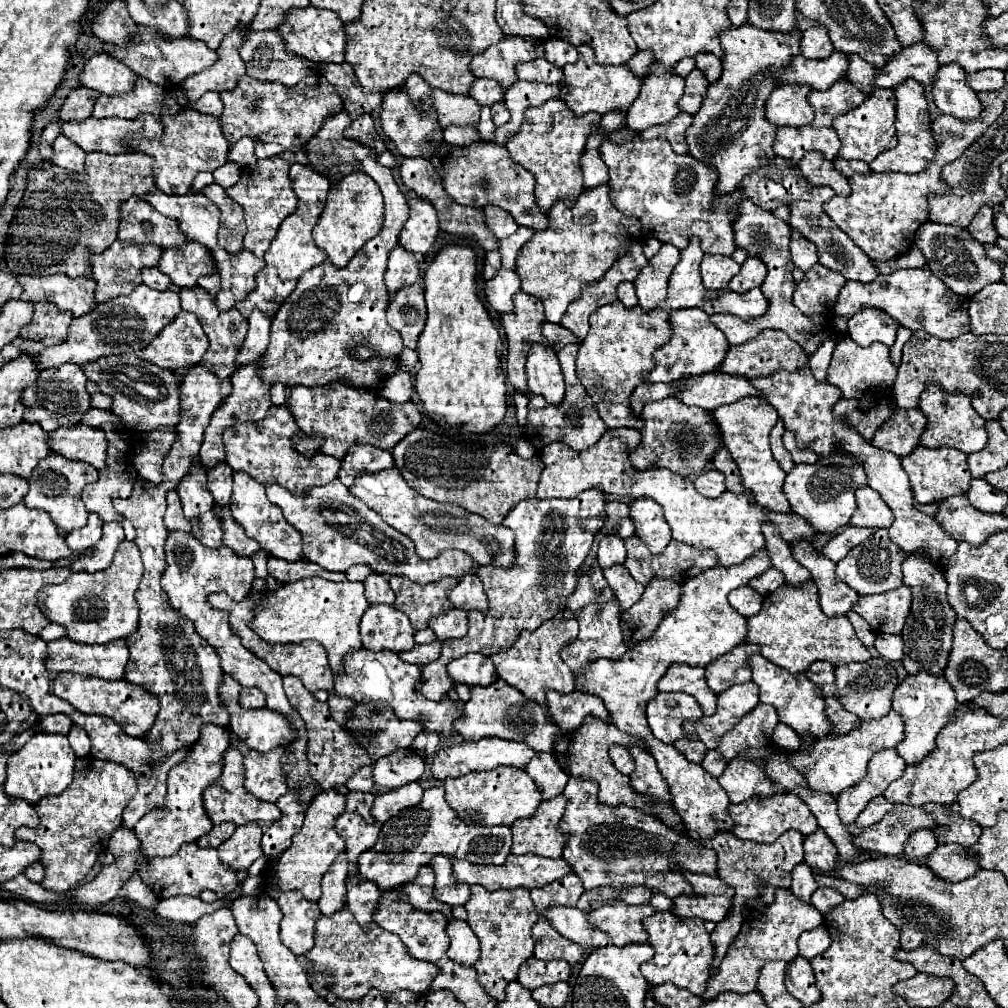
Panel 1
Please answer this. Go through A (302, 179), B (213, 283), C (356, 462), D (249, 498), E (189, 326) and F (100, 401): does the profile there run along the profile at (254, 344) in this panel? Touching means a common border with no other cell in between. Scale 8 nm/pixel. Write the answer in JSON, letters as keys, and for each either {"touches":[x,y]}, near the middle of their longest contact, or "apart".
{"A":{"touches":[261,311]},"B":"apart","C":"apart","D":"apart","E":"apart","F":"apart"}

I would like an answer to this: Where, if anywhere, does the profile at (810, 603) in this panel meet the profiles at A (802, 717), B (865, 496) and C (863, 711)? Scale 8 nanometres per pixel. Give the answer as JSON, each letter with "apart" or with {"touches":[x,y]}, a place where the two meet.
{"A":{"touches":[779,666]},"B":"apart","C":{"touches":[854,661]}}

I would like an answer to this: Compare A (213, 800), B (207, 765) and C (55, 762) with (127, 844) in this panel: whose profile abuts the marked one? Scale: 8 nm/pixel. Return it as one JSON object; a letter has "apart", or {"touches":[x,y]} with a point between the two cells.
{"A":"apart","B":{"touches":[137,837]},"C":"apart"}

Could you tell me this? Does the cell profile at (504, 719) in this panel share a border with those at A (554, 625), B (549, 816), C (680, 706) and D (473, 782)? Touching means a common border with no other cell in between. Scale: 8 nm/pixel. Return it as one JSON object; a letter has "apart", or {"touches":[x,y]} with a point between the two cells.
{"A":{"touches":[524,695]},"B":"apart","C":"apart","D":"apart"}

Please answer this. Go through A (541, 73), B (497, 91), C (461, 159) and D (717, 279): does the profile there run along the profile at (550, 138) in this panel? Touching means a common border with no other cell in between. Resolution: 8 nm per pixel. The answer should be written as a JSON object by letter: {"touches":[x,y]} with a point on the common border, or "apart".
{"A":"apart","B":"apart","C":{"touches":[533,177]},"D":"apart"}

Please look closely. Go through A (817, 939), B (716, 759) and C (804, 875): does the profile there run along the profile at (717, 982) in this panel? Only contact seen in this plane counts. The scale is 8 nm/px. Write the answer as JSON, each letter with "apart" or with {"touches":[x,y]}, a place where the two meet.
{"A":{"touches":[802,933]},"B":"apart","C":{"touches":[797,898]}}

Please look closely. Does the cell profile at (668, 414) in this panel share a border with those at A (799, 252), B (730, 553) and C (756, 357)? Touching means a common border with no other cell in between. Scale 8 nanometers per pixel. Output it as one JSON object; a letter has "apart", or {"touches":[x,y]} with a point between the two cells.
{"A":"apart","B":{"touches":[651,464]},"C":"apart"}

